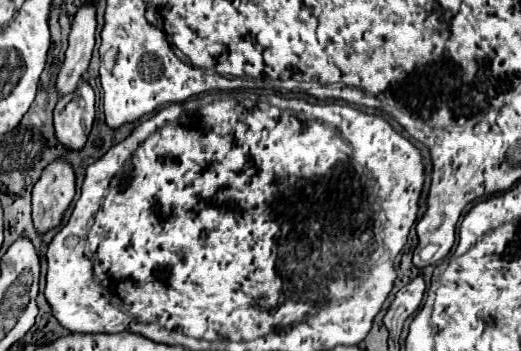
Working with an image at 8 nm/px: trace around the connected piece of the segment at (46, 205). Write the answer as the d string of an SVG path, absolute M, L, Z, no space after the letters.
M63 162L49 164L31 194L31 216L37 234L47 234L57 228L75 196L75 172Z

